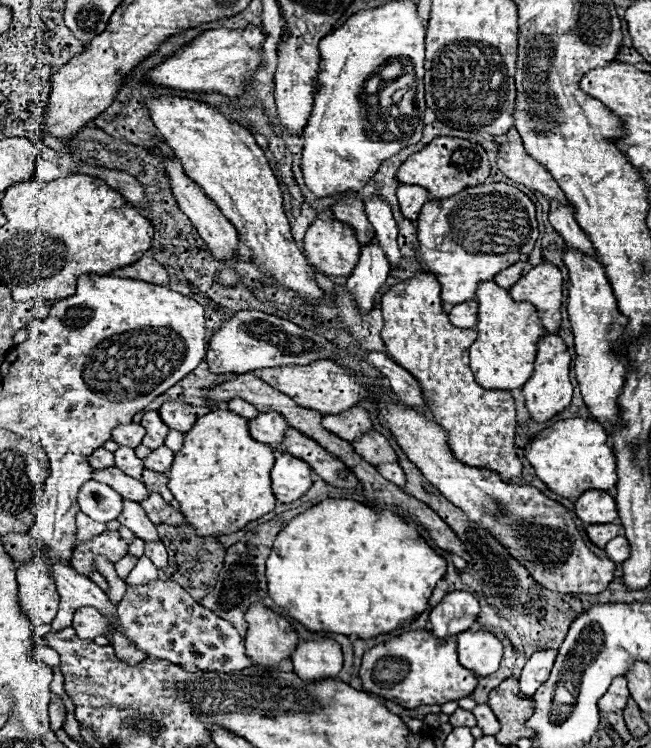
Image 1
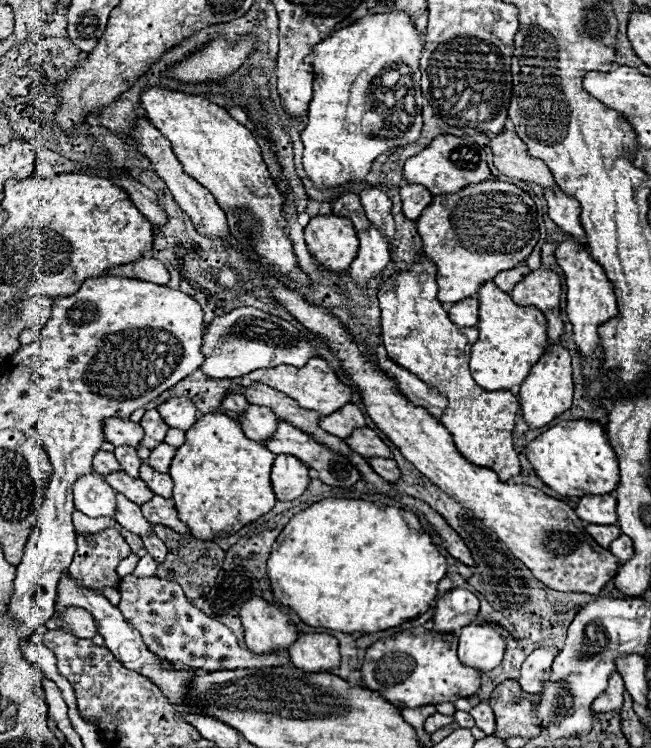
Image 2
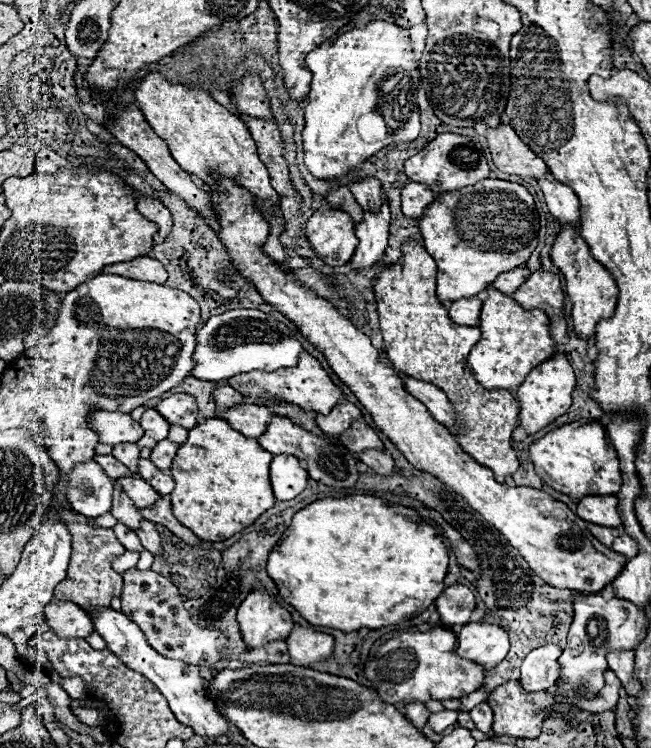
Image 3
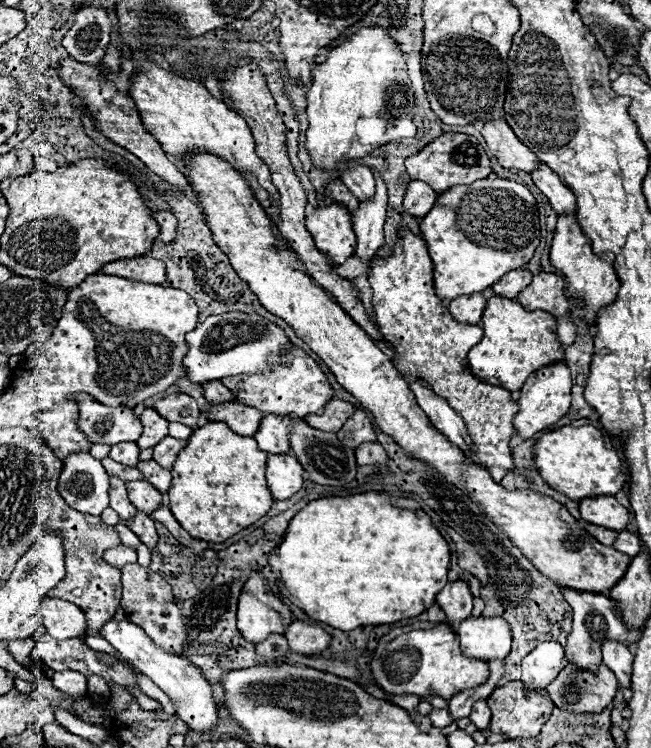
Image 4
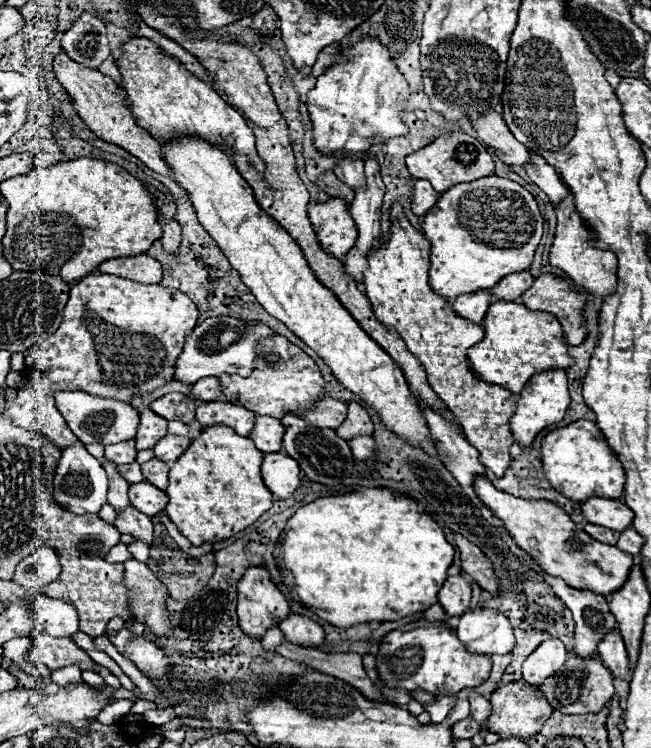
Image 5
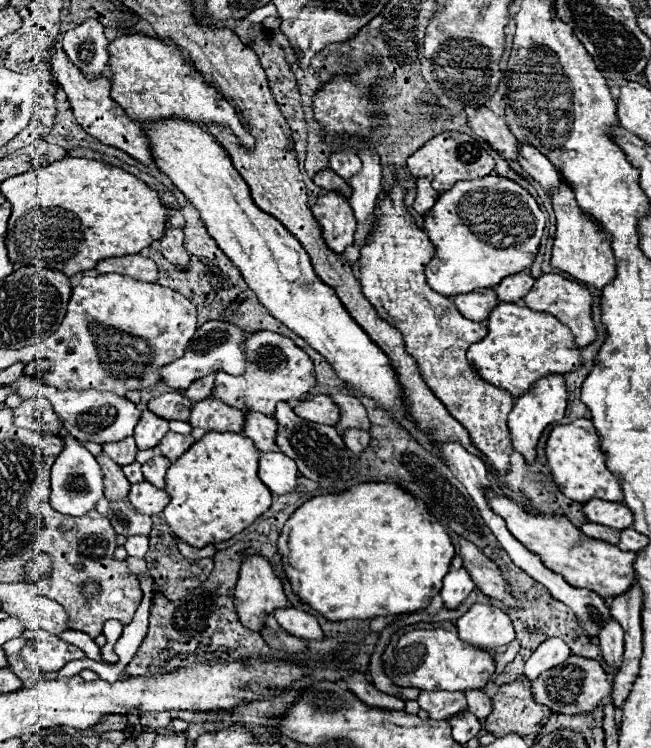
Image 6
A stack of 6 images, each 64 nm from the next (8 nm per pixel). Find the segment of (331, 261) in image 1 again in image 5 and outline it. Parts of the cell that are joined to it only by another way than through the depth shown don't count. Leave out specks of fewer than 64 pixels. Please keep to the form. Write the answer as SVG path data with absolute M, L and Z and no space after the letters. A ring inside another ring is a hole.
M330 198L308 210L310 224L318 236L320 246L334 258L342 260L356 244L356 226L348 204L340 198Z

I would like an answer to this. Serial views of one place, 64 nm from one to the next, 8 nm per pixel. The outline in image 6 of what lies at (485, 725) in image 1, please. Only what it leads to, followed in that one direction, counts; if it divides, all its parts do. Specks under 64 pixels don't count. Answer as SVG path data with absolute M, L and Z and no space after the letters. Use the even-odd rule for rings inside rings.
M466 690L466 700L468 700L468 712L474 714L478 720L484 720L492 712L490 696L480 690Z

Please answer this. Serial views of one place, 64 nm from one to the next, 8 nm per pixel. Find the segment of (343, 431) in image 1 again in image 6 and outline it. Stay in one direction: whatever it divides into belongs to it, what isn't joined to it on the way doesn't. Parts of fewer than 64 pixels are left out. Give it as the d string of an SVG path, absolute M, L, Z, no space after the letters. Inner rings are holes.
M312 396L300 402L294 412L310 422L320 422L328 426L336 426L340 422L340 408L332 402L330 396Z

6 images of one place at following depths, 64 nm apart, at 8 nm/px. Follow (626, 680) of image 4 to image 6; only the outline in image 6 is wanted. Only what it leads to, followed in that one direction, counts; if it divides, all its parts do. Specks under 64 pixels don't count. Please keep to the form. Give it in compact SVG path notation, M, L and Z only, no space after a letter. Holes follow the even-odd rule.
M610 620L608 624L604 624L604 630L598 636L598 640L600 640L598 646L602 650L602 658L612 668L620 668L622 666L622 652L624 652L622 634L624 632L622 632L620 624L614 622L614 620Z

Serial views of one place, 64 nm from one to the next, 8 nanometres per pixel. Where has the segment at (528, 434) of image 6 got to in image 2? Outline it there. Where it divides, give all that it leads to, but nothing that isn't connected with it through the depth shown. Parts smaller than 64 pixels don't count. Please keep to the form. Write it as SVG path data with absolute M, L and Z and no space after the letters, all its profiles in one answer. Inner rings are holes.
M554 342L544 350L540 360L532 366L532 370L530 370L528 378L524 380L524 384L520 386L520 394L518 394L524 420L528 422L530 428L546 426L550 420L554 420L558 414L566 412L572 406L574 384L572 384L570 364L572 364L572 358L570 358L568 350L560 342Z

